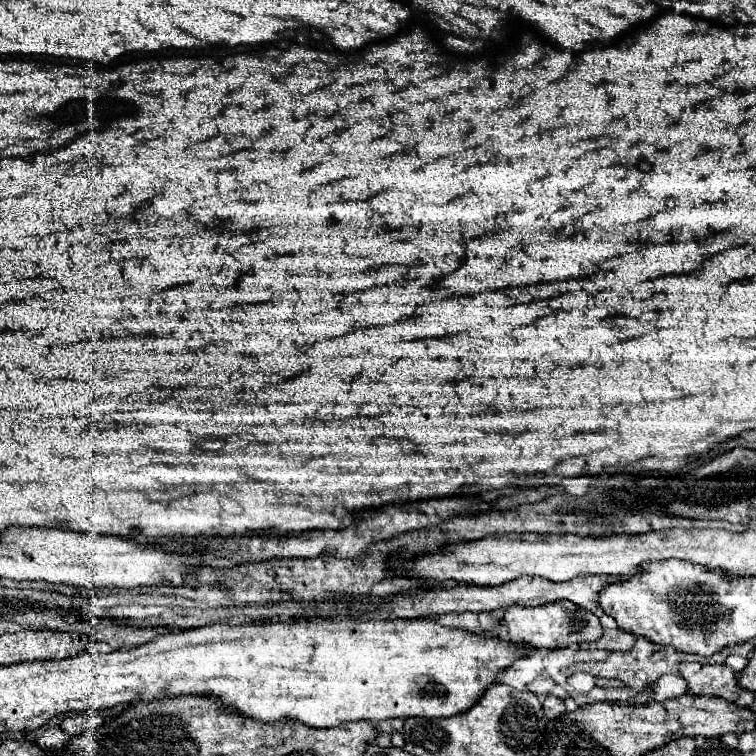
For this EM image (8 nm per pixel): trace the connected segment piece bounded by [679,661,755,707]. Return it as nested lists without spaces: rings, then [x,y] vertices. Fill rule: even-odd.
[[[679,663],[679,673],[687,681],[687,693],[691,695],[715,695],[741,707],[751,707],[755,695],[737,685],[735,673],[727,665],[701,665],[701,663]]]

